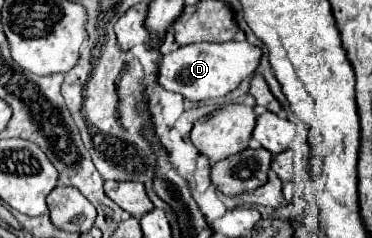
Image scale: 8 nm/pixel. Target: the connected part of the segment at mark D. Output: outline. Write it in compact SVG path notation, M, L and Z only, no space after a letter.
M225 41L225 43L191 43L179 47L161 57L159 85L167 91L179 93L189 101L217 99L233 91L243 79L247 79L261 59L261 49L249 41Z

